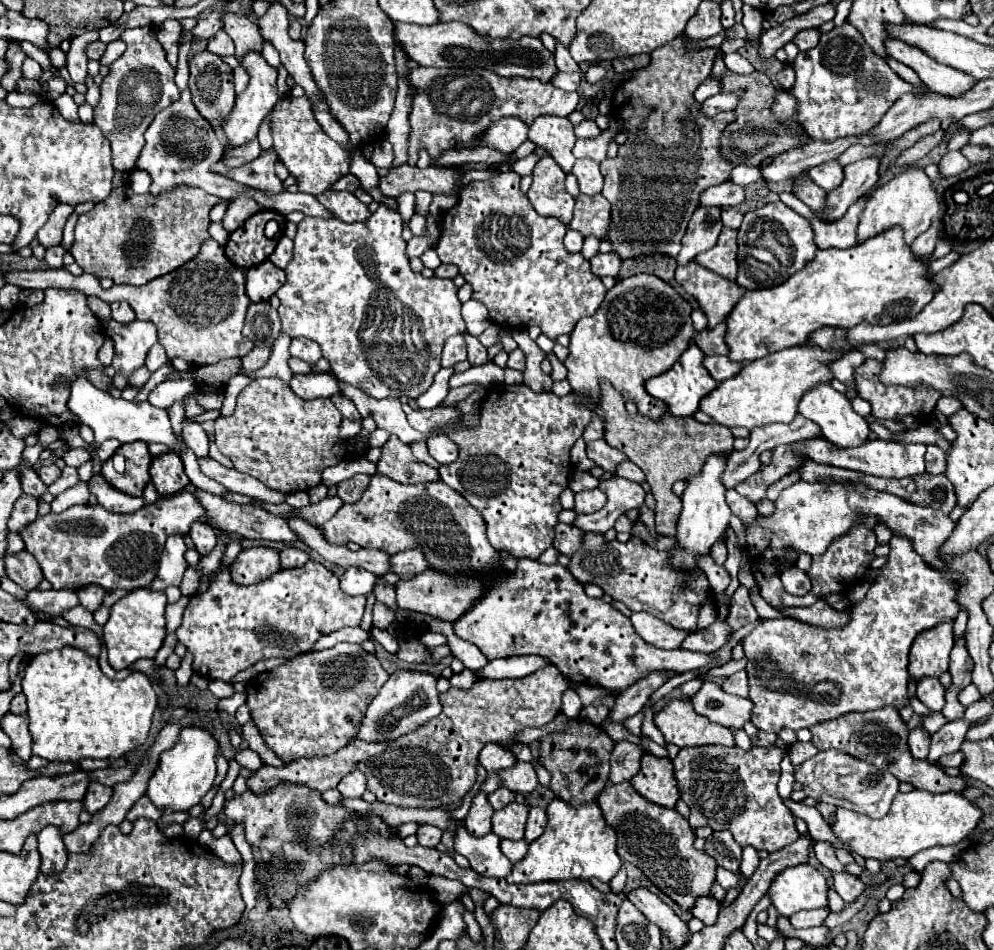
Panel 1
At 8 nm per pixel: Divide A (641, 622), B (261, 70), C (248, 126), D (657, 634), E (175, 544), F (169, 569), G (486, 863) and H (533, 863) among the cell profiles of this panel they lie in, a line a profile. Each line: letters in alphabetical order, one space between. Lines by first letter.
A D
B C
E F
G
H

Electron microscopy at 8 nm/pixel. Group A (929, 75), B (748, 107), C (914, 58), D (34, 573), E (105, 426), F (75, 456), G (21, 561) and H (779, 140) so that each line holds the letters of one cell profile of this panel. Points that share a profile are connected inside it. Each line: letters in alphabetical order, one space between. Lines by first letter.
A C
B H
D G
E
F

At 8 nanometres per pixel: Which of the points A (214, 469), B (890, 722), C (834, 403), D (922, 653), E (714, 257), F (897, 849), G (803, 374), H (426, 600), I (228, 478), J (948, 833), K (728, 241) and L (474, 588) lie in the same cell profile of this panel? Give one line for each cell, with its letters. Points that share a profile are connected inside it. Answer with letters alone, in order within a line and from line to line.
A I
B
C
D
E K
F J
G
H L

